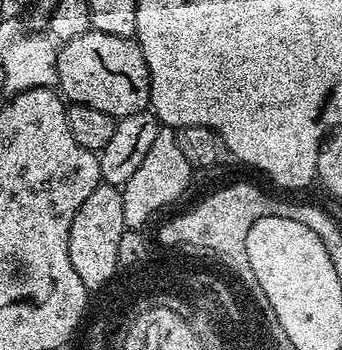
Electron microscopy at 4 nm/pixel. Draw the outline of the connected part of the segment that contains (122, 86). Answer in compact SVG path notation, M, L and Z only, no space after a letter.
M88 31L75 41L60 44L57 53L57 87L69 103L91 105L91 109L103 109L103 113L122 119L149 107L149 66L143 57L136 38L124 39L102 31Z

